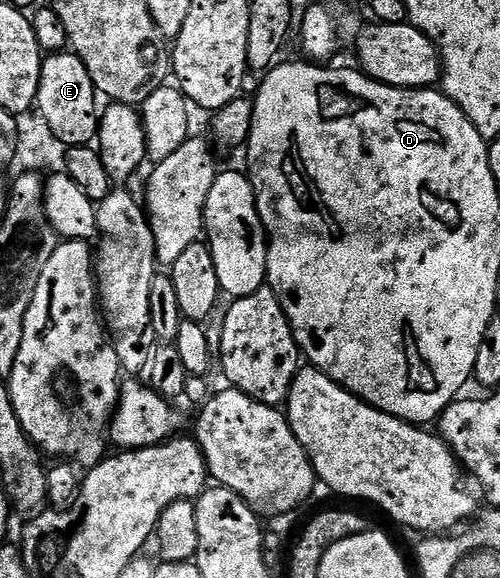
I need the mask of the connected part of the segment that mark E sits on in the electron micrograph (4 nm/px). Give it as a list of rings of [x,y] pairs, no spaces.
[[[54,52],[43,57],[36,110],[45,118],[55,138],[66,148],[89,146],[97,139],[100,121],[100,105],[97,101],[99,99],[92,84],[92,76],[88,76],[88,68],[84,68],[77,54]]]

